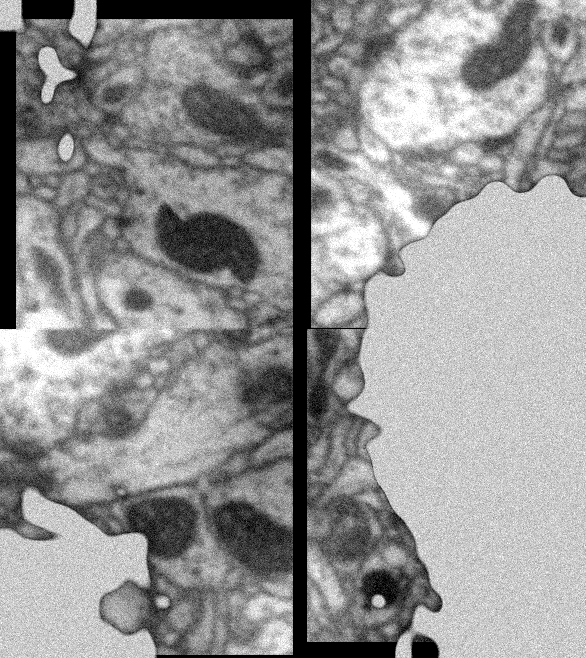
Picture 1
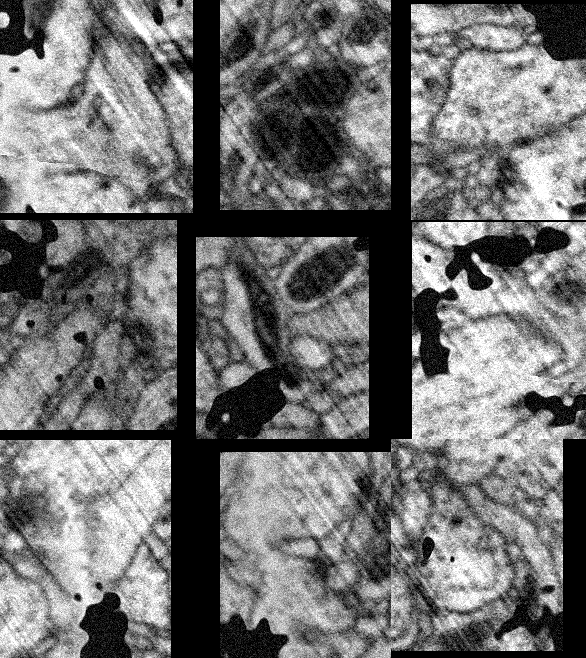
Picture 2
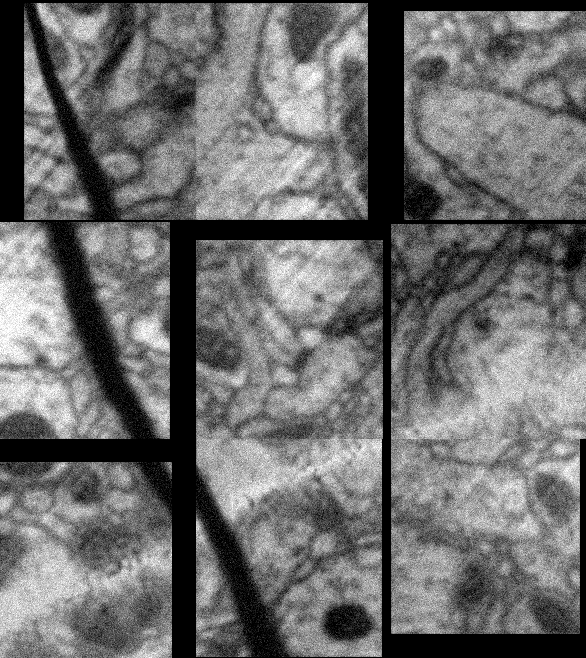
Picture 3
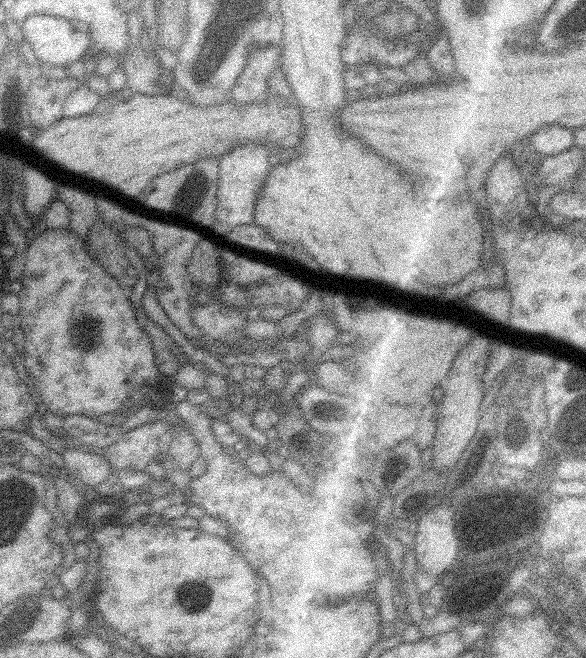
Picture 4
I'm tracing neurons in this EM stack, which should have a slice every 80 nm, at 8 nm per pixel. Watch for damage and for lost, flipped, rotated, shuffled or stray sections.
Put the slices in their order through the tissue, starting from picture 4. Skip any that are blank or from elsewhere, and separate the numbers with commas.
4, 3, 2, 1

